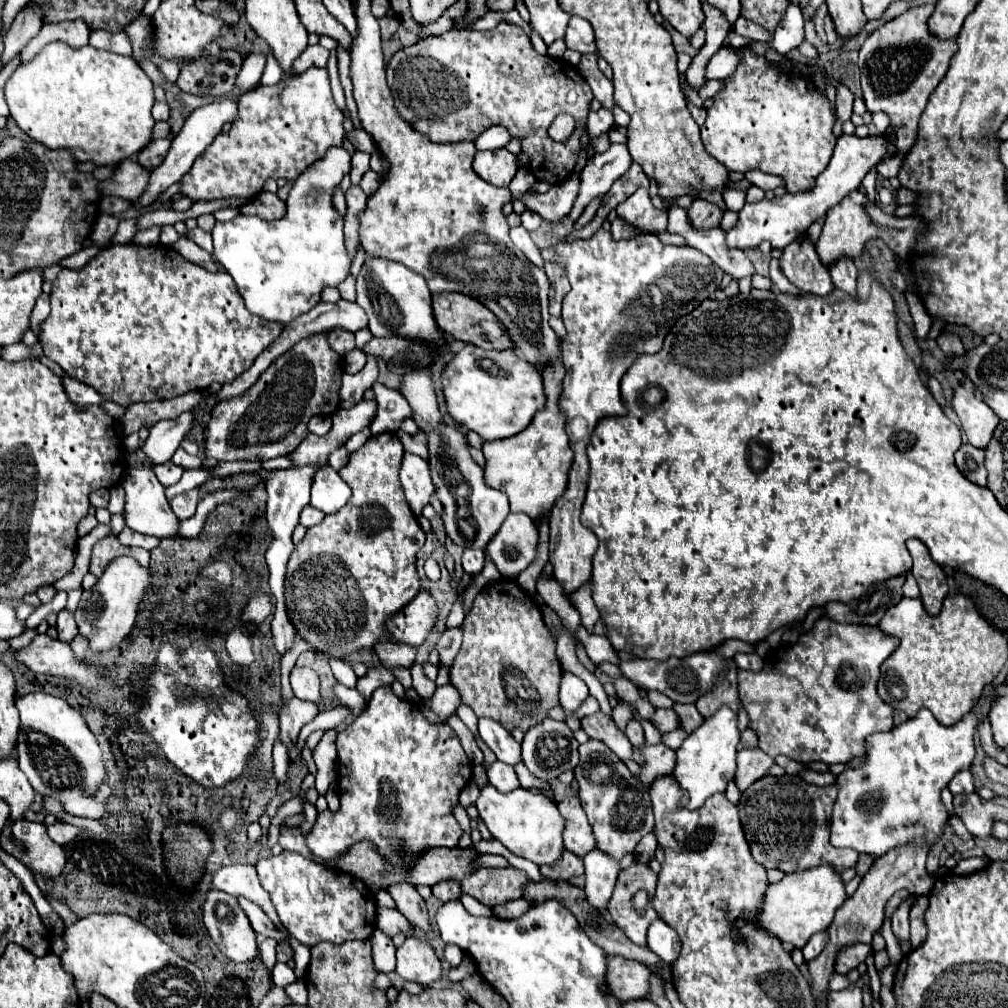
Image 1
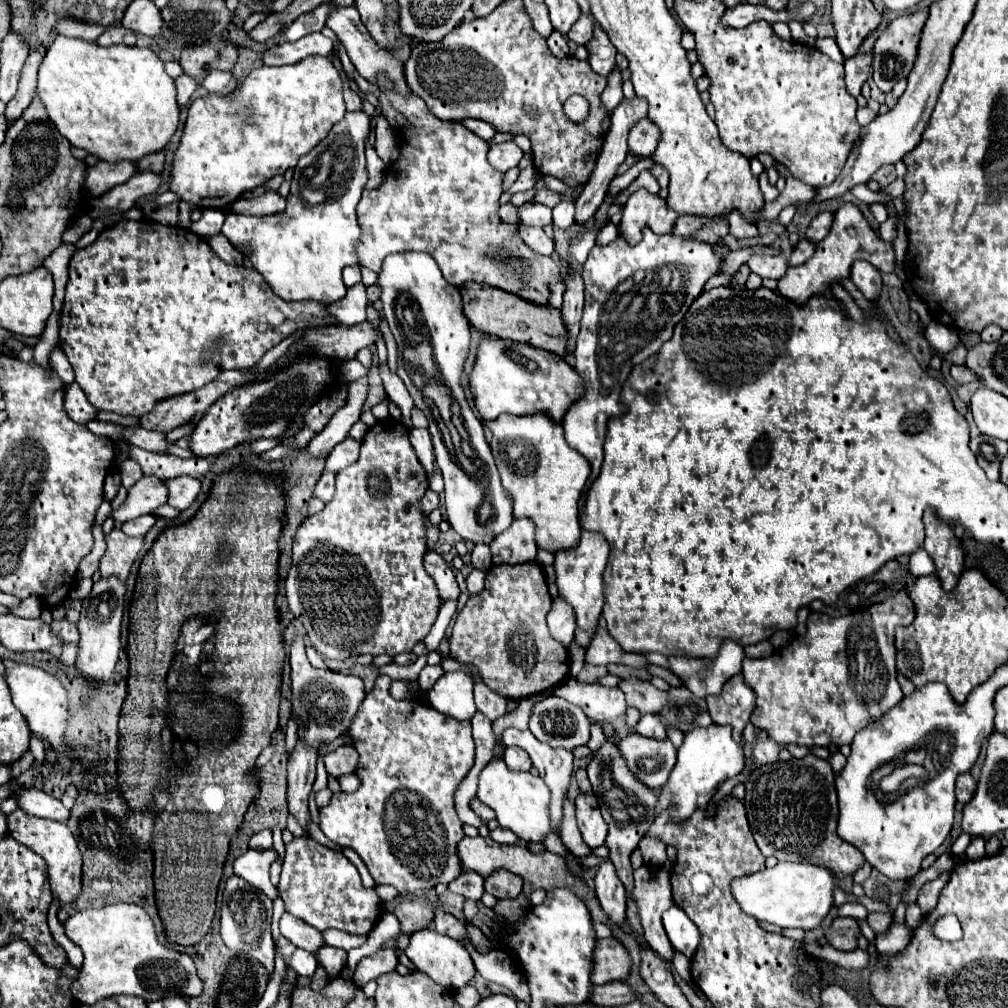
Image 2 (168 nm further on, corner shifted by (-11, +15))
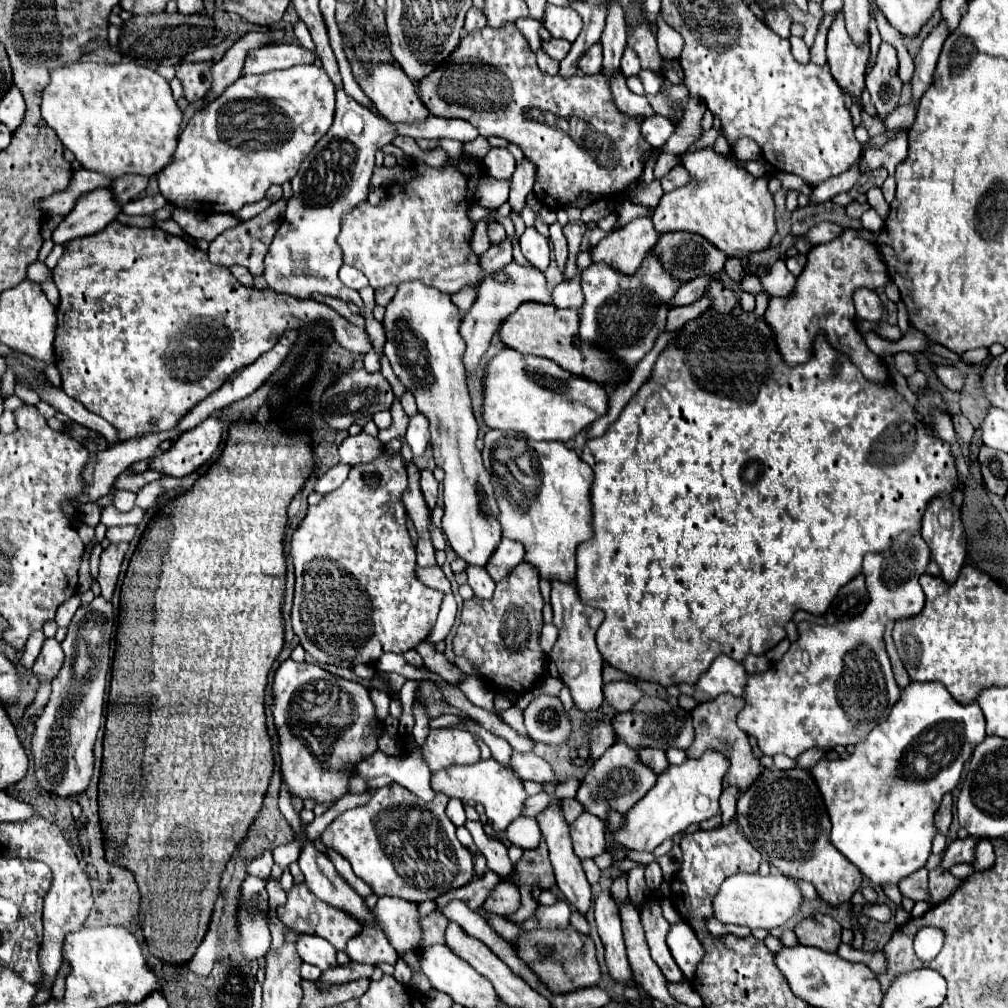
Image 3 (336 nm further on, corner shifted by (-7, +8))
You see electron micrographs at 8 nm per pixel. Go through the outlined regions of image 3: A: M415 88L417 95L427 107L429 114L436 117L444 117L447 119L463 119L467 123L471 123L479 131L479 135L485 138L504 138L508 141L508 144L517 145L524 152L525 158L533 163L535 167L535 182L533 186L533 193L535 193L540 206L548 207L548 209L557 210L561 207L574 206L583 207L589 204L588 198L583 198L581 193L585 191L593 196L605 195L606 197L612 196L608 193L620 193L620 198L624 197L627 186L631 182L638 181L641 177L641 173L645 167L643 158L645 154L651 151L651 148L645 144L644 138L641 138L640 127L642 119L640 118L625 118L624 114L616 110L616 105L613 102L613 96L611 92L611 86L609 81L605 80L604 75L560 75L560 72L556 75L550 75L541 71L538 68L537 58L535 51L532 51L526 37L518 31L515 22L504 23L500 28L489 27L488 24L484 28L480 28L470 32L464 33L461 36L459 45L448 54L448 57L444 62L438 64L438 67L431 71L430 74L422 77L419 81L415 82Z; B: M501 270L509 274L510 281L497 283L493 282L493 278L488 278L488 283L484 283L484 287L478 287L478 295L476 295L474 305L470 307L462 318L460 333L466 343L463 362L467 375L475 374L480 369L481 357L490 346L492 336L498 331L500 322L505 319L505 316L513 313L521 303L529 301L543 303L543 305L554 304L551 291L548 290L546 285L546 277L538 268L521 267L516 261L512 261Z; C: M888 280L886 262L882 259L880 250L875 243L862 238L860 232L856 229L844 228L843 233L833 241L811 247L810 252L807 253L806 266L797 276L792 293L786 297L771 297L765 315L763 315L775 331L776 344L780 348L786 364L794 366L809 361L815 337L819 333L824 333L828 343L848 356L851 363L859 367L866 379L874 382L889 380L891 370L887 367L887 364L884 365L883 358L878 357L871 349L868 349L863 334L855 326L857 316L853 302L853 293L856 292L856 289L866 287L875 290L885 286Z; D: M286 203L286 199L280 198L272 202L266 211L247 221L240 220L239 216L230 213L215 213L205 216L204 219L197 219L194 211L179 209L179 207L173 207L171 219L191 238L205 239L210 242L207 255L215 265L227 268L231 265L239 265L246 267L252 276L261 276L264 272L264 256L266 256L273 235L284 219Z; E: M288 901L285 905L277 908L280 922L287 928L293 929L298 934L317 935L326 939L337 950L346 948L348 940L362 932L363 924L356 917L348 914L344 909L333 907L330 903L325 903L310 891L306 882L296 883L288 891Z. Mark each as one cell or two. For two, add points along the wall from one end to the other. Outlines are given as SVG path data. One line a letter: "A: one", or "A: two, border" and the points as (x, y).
A: one
B: one
C: one
D: two, border (243, 221), (218, 234), (210, 242)
E: one

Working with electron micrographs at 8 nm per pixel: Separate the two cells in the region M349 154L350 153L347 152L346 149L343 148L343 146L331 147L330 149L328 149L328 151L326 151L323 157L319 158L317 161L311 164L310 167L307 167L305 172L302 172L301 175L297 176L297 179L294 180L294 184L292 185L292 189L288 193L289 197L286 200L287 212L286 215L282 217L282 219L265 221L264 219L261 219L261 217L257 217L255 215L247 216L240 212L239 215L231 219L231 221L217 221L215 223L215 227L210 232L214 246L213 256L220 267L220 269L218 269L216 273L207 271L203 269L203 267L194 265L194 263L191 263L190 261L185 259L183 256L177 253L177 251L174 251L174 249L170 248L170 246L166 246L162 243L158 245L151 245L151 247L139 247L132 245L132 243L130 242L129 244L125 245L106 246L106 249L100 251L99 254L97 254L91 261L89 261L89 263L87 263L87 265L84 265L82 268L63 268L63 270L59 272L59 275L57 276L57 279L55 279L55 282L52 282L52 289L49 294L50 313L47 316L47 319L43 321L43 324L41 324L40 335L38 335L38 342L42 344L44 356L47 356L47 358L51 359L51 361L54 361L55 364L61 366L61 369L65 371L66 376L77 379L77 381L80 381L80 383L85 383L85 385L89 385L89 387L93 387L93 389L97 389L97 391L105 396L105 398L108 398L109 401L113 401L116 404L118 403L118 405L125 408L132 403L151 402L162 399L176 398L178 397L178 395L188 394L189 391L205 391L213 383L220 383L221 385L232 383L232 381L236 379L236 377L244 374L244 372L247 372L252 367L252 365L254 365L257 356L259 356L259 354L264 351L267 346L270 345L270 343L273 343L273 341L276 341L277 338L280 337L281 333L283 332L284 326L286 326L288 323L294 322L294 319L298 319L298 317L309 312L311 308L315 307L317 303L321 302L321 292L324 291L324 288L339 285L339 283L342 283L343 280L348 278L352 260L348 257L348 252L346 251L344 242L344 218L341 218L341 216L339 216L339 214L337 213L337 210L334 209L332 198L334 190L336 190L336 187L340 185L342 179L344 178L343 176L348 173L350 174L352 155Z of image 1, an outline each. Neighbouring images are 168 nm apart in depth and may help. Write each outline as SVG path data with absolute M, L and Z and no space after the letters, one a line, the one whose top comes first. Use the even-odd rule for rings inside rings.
M331 147L326 151L323 157L319 158L310 167L307 167L305 172L302 172L301 175L297 176L297 179L294 180L292 189L289 191L289 197L286 200L287 212L282 219L277 219L274 221L265 221L261 217L255 215L244 215L242 212L237 215L237 217L231 219L231 221L217 221L215 227L210 232L212 236L212 243L214 246L214 258L218 262L220 269L227 271L237 287L239 294L243 297L245 306L247 310L251 312L252 315L257 315L263 319L268 319L277 323L282 323L286 326L288 323L294 322L294 319L298 319L301 315L309 312L311 308L315 307L317 303L321 302L321 292L324 291L324 288L339 285L343 280L348 278L349 269L351 267L351 259L348 257L348 252L346 251L345 242L344 242L344 218L341 218L337 213L337 210L333 207L333 193L336 190L344 178L345 174L350 174L351 170L351 159L352 155L343 148L340 147Z
M162 243L151 247L139 247L129 244L106 246L87 265L78 269L63 268L49 294L50 313L40 327L38 342L42 344L44 356L61 366L66 376L85 383L93 389L97 389L109 401L118 403L122 407L128 407L132 403L151 402L162 399L176 398L178 395L188 394L189 391L205 391L213 383L229 384L236 377L247 372L257 356L264 351L270 343L276 341L283 332L284 325L257 315L252 315L247 310L243 297L239 294L235 282L227 271L218 269L216 273L207 271L191 263L177 251Z

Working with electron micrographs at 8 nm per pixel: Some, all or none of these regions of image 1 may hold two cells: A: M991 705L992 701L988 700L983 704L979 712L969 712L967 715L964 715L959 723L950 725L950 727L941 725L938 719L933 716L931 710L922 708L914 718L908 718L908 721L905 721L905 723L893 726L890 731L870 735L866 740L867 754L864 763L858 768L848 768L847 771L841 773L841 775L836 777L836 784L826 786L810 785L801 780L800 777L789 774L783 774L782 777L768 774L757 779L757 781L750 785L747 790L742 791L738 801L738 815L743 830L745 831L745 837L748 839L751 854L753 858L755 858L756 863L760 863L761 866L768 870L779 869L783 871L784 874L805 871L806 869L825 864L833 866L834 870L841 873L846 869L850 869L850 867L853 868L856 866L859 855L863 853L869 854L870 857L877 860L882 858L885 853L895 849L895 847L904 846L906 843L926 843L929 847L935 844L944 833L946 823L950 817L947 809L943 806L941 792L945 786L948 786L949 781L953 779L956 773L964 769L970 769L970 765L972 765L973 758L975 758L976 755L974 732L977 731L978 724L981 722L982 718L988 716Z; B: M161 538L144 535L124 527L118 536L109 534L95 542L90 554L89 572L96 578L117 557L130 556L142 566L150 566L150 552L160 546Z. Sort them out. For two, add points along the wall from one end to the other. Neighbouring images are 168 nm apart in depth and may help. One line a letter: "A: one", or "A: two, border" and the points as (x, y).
A: two, border (836, 784), (838, 792), (831, 807), (829, 841), (834, 846), (849, 847), (859, 854)
B: two, border (118, 536), (118, 540), (121, 543), (145, 548), (149, 552)

